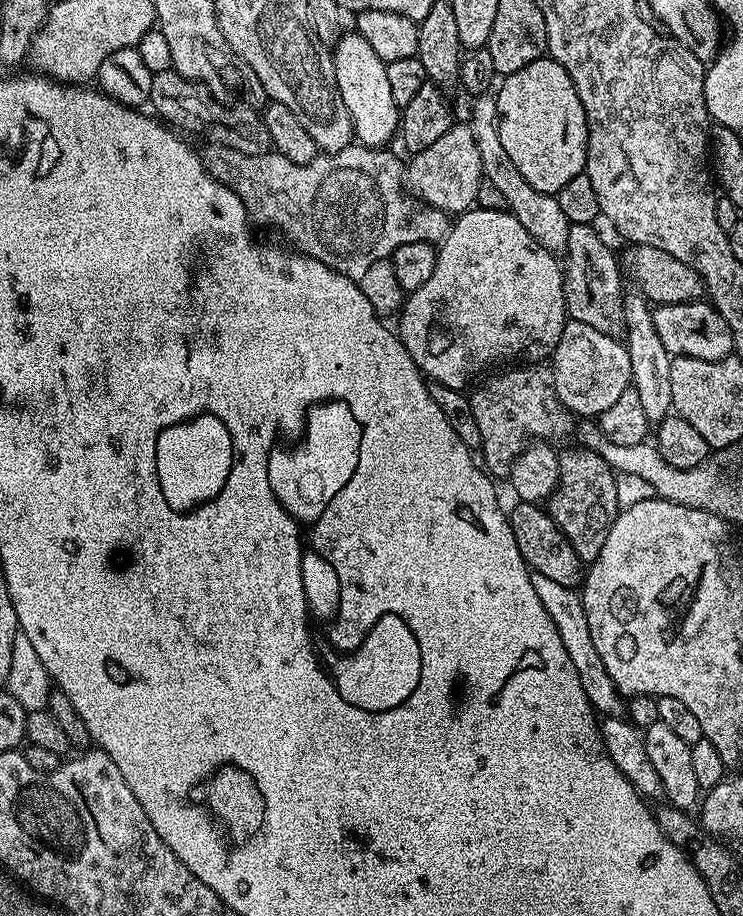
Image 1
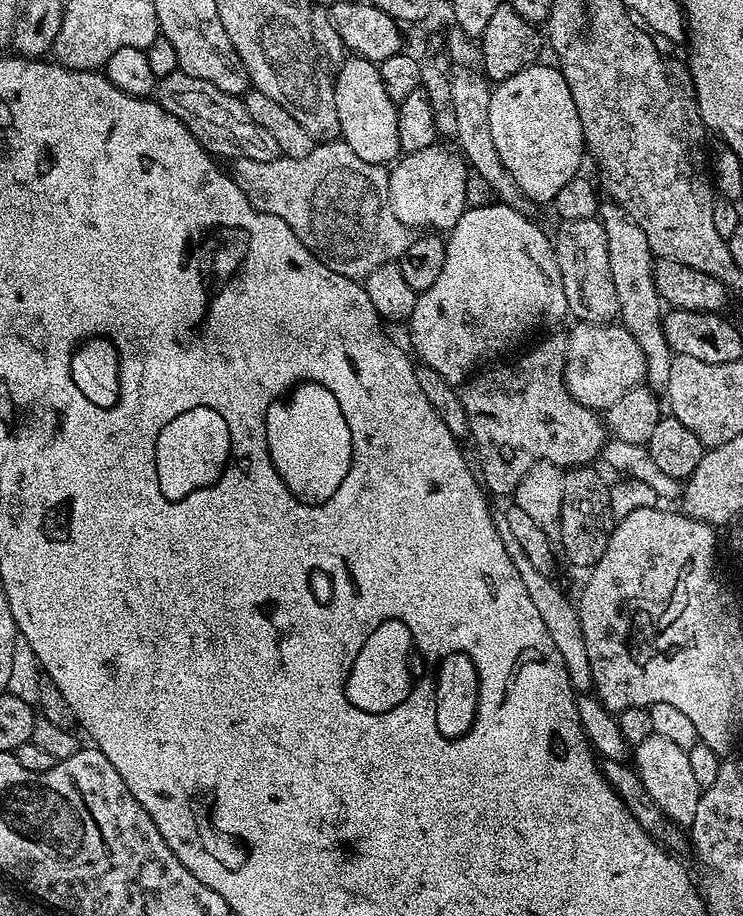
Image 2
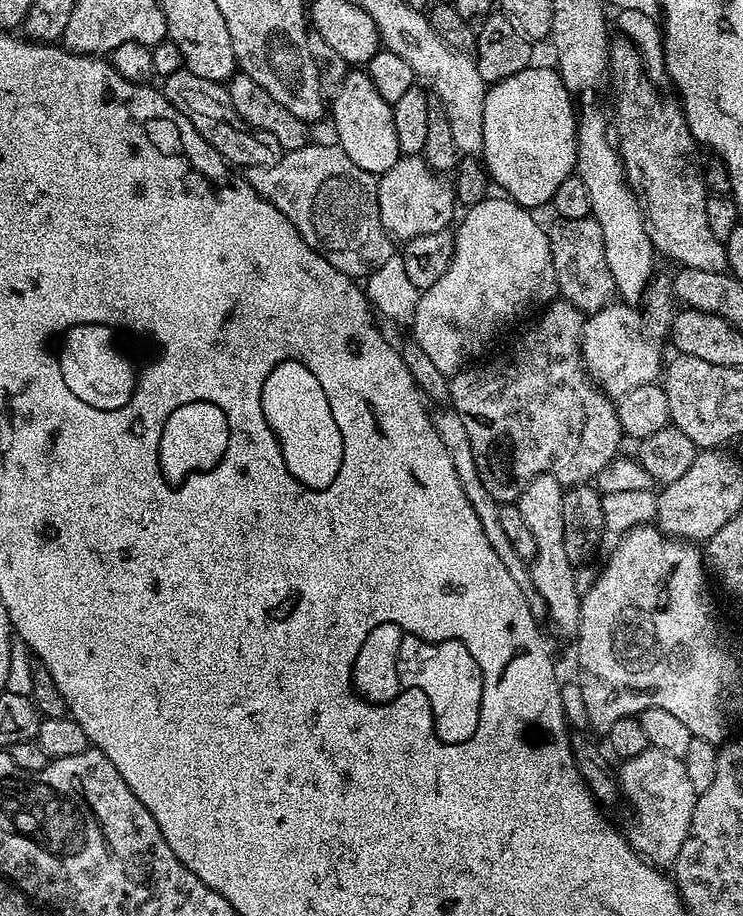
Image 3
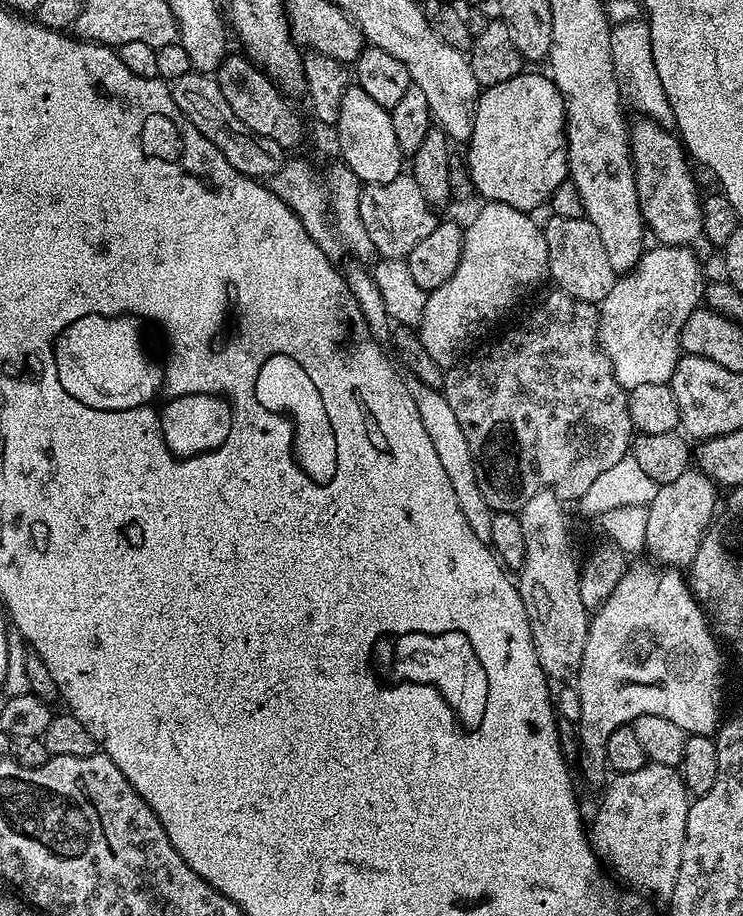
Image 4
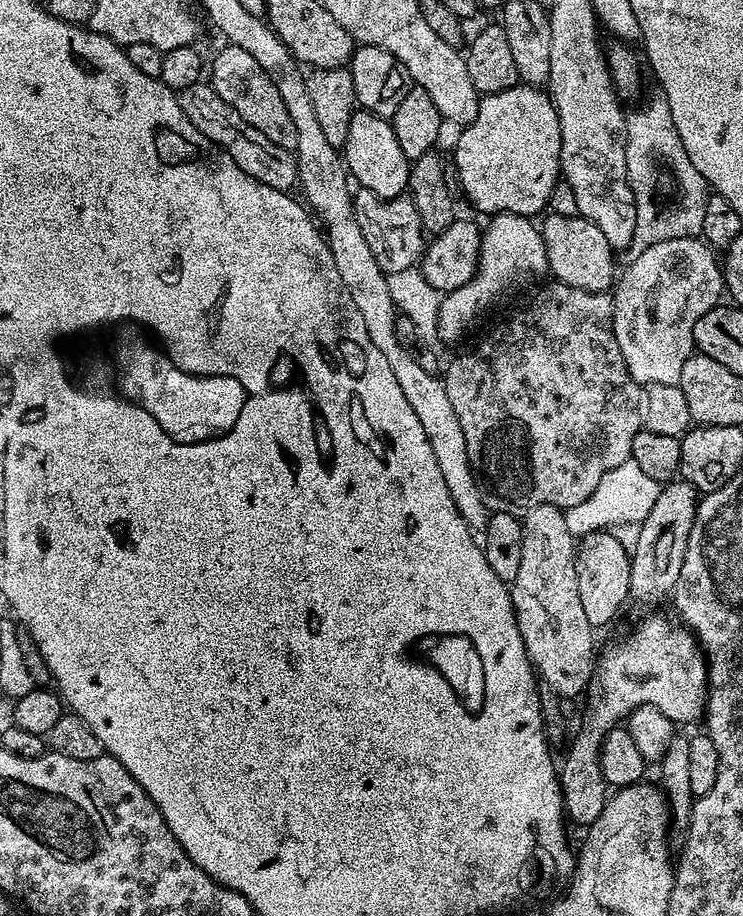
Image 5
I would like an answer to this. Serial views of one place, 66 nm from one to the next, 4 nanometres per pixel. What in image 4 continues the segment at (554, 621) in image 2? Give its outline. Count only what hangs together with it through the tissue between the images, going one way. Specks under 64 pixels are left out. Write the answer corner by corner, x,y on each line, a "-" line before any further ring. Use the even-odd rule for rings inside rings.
409,379
408,389
414,398
414,406
418,406
418,414
422,418
422,426
426,426
426,434
430,434
430,442
434,446
434,451
438,453
438,459
441,460
442,466
446,469
446,474
450,477
450,484
454,486
454,494
458,497
458,506
466,514
466,520
472,524
472,529
485,542
492,540
492,508
482,498
482,490
478,490
478,474
474,474
474,458
470,454
470,446
466,442
466,434
462,434
462,425
458,422
454,410
450,407
450,402
446,402
443,391
439,388
431,388
422,382

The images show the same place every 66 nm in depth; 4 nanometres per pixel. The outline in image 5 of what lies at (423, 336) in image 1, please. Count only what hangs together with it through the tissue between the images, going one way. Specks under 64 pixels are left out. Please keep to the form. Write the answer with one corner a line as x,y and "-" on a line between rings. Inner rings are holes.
498,212
489,220
492,221
488,228
486,224
480,238
480,267
466,286
447,293
440,301
436,330
441,341
462,339
464,331
487,310
488,304
519,284
528,284
531,280
543,281
549,275
548,248
544,244
543,231
537,225
535,228
529,217

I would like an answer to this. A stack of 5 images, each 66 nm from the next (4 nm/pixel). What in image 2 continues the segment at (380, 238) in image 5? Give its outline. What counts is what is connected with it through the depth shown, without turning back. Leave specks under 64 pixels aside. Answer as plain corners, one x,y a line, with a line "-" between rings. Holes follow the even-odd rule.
433,146
401,155
391,165
388,173
388,201
394,210
394,218
407,228
416,230
450,230
462,218
468,208
468,178
470,169
467,160
459,151

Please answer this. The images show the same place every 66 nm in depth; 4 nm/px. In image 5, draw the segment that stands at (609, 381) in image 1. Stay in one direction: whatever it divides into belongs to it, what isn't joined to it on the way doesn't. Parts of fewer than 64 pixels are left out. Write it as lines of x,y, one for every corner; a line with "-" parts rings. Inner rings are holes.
687,236
654,242
654,246
642,250
642,254
631,257
627,262
628,269
619,273
611,293
612,333
618,342
618,350
622,352
622,358
637,384
679,384
682,366
686,366
686,358
694,354
694,322
698,322
706,310
721,303
725,295
721,261
703,239

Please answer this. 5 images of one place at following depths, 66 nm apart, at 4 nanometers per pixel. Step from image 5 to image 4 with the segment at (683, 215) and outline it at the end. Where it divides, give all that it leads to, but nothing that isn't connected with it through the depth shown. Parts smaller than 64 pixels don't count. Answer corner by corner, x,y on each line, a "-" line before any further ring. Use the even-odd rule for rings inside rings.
647,19
622,22
612,24
610,34
610,54
614,58
614,70
616,71
616,81
620,84
620,90
627,107
640,112
641,117
657,122
668,122
672,120
672,107
666,98
666,90
662,90
662,78
658,78
658,66
654,66
654,50
650,44
650,30
648,29

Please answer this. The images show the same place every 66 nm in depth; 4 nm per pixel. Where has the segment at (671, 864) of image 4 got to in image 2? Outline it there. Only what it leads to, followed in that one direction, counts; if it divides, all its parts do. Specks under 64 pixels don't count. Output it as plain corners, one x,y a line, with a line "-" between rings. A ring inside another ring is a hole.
652,733
645,741
635,745
634,752
634,770
651,800
676,824
683,828
691,827
702,789
691,773
687,749

